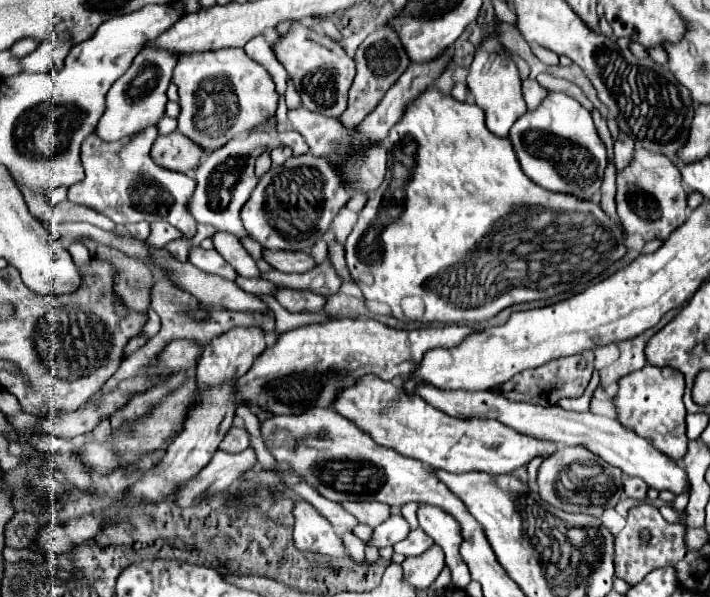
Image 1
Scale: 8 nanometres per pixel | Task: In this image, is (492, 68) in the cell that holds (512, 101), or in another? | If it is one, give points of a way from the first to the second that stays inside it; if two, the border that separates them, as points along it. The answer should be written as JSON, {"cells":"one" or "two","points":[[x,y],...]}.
{"cells":"one","points":[[506,88]]}

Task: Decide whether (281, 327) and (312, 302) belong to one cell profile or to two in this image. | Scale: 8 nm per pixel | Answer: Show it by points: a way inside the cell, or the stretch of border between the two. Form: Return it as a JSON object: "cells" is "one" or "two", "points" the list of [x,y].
{"cells":"two","points":[[274,298],[290,313],[323,312]]}

